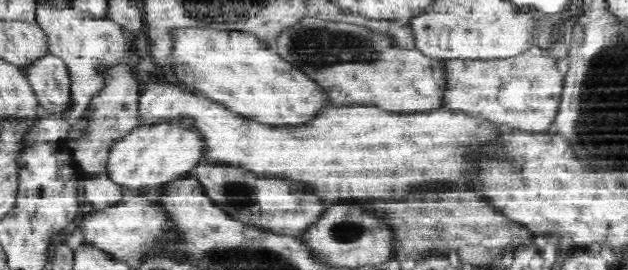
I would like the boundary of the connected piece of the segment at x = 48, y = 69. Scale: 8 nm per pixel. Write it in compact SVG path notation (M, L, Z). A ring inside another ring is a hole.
M53 55L44 57L26 75L39 98L43 115L65 116L73 111L71 72L61 59Z

